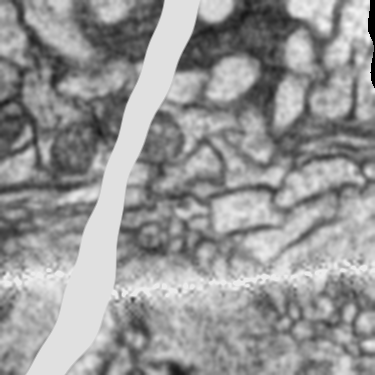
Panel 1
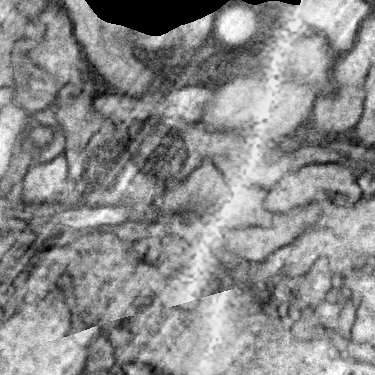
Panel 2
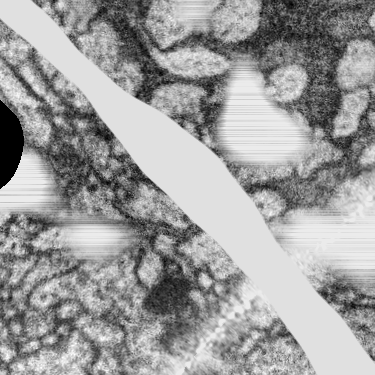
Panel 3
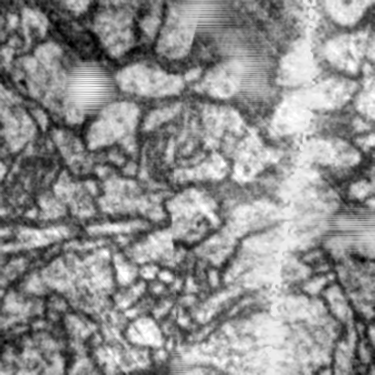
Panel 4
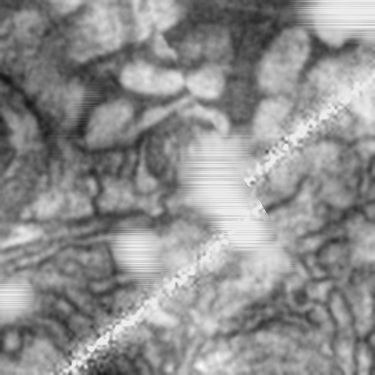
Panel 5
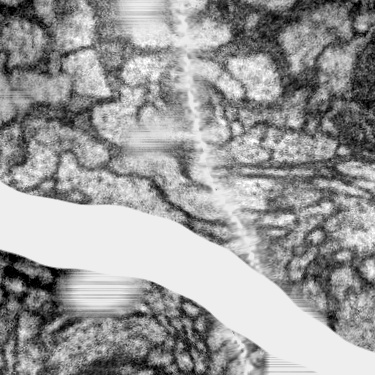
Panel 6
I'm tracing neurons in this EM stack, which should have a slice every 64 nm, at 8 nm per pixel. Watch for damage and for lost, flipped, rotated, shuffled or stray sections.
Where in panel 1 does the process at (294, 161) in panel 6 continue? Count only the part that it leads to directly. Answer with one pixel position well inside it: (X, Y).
(19, 169)

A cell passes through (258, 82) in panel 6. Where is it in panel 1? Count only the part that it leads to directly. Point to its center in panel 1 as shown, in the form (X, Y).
(113, 75)

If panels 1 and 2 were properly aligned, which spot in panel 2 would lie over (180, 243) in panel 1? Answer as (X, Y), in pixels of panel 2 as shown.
(180, 259)

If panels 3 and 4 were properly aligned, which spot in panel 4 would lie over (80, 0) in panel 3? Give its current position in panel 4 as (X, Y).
(34, 10)

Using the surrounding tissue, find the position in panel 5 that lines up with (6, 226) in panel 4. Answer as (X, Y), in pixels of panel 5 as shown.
(5, 220)

